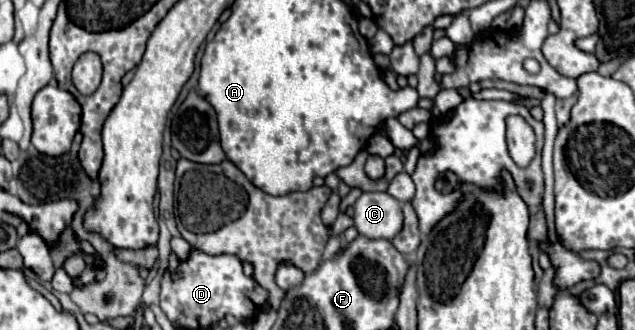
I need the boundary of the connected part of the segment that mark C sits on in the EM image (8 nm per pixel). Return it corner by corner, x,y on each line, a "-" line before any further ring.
364,192
354,202
354,226
366,238
392,240
402,230
400,202
388,192

